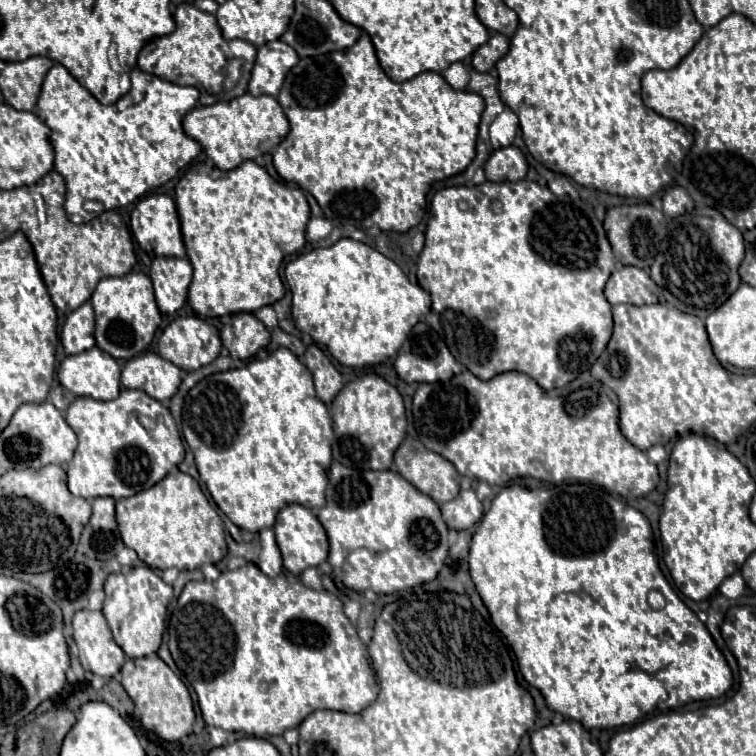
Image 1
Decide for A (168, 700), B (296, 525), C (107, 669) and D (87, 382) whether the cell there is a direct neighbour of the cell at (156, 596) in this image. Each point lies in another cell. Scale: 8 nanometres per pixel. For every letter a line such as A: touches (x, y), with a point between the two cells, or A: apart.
A: touches (141, 657)
B: apart
C: touches (112, 634)
D: apart

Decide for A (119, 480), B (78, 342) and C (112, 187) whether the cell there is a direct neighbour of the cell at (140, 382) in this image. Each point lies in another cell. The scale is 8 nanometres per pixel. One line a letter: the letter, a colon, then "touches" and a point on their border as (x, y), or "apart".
A: touches (145, 393)
B: apart
C: apart

